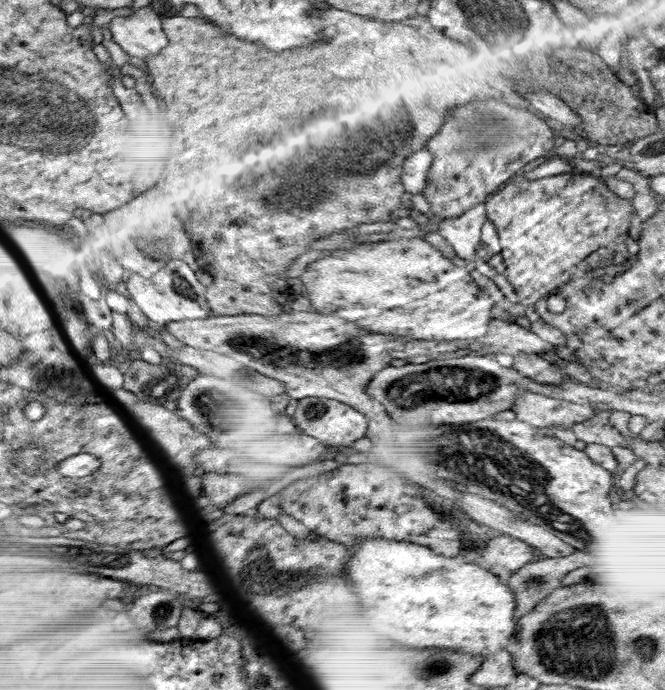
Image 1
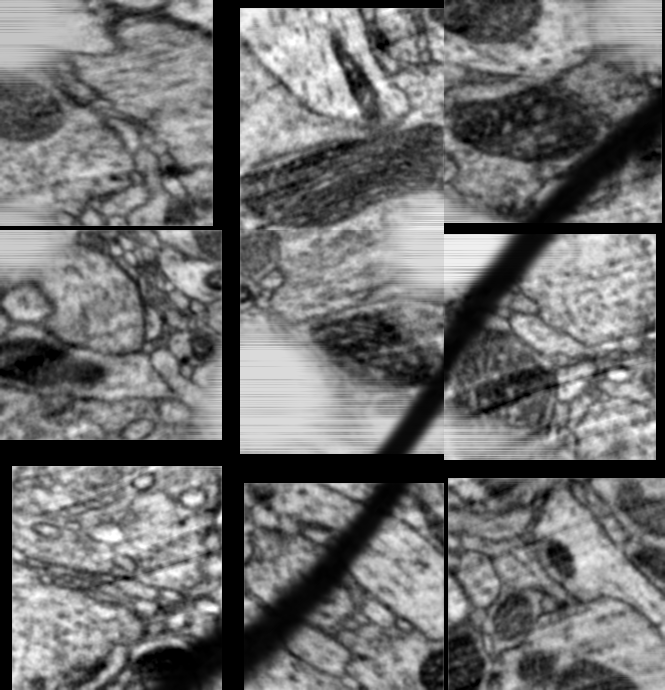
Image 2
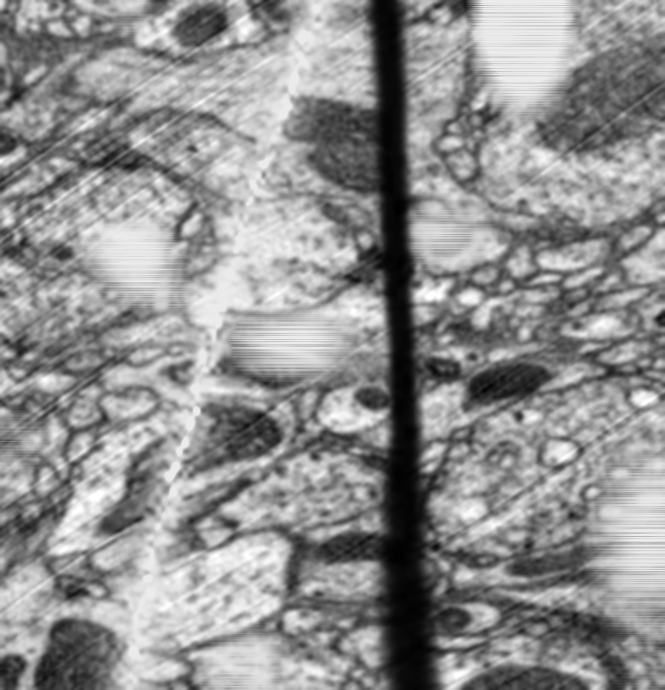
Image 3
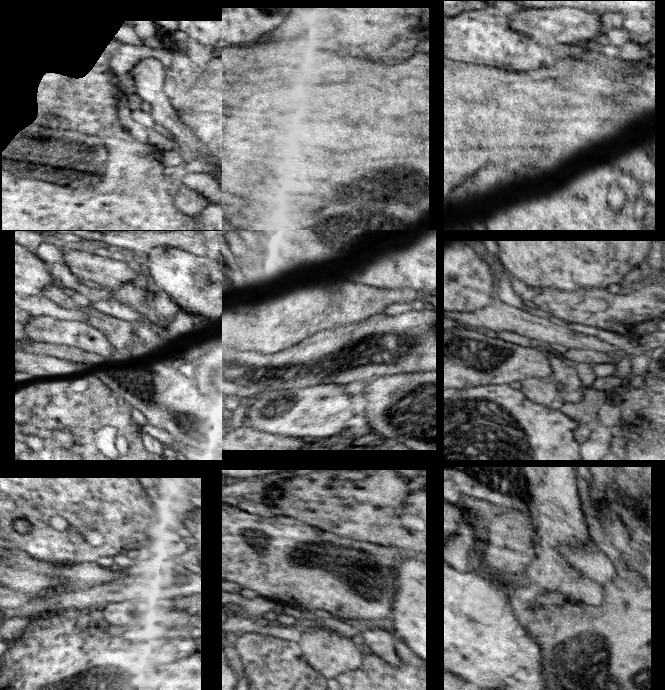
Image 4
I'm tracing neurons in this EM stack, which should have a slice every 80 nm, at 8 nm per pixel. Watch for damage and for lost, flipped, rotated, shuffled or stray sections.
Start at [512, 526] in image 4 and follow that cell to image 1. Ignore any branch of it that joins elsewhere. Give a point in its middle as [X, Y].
[503, 550]

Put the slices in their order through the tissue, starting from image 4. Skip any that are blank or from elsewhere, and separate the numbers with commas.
4, 3, 1, 2

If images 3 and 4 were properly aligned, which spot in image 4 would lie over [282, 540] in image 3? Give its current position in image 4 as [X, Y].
[387, 553]

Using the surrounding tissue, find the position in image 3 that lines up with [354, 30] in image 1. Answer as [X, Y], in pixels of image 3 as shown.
[352, 37]

